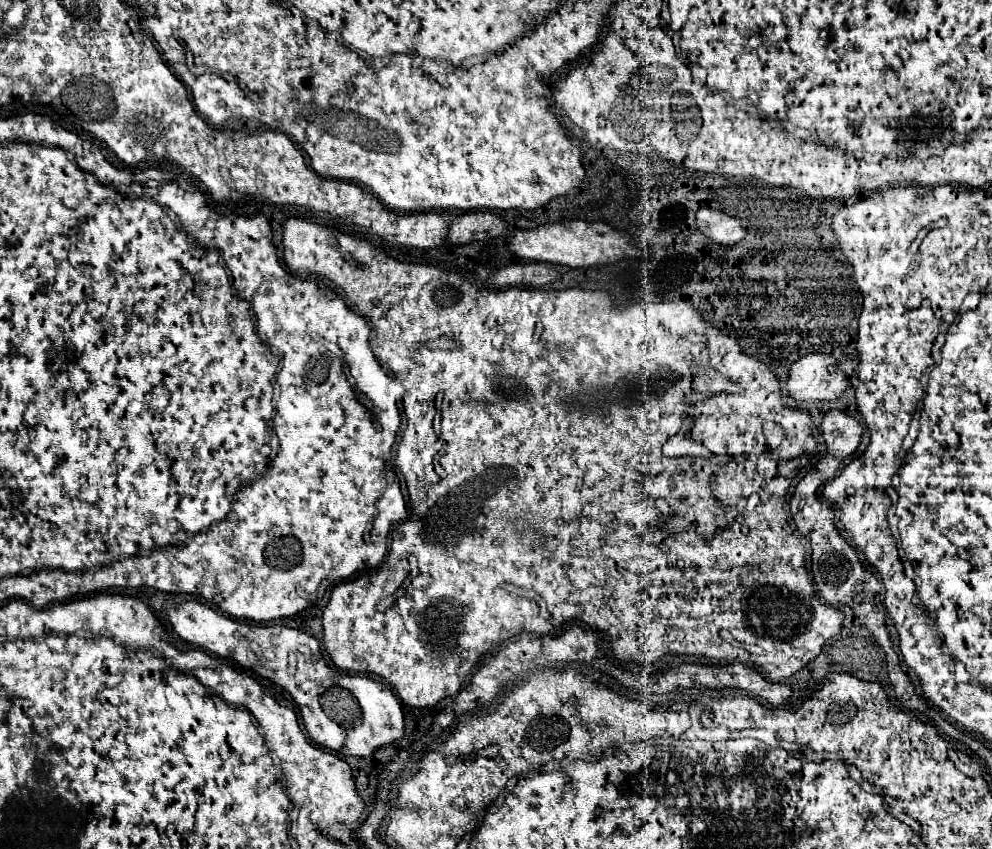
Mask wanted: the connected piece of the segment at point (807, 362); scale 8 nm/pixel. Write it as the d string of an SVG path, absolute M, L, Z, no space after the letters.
M809 353L809 355L801 357L797 363L793 363L791 375L787 381L789 397L793 397L797 401L833 401L833 399L841 397L847 389L847 383L849 383L847 375L843 371L829 373L827 371L829 363L833 363L833 359L825 353Z

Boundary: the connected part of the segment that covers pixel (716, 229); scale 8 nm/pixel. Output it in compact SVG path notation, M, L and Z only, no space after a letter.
M699 209L697 227L701 233L705 233L705 237L721 245L735 245L747 233L747 229L735 217L729 217L727 213L715 209Z

